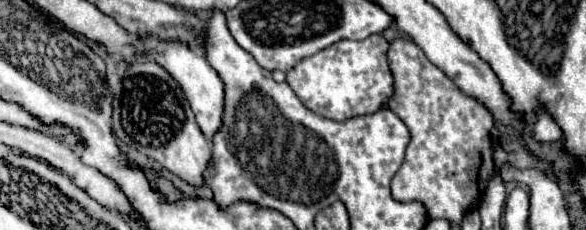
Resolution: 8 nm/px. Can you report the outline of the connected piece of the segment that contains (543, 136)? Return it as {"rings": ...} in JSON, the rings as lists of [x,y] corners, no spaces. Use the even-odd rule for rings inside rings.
{"rings":[[[543,105],[537,107],[537,121],[533,125],[533,131],[535,131],[535,141],[539,143],[551,143],[563,139],[561,127],[555,123],[555,119],[551,119],[551,115]]]}

